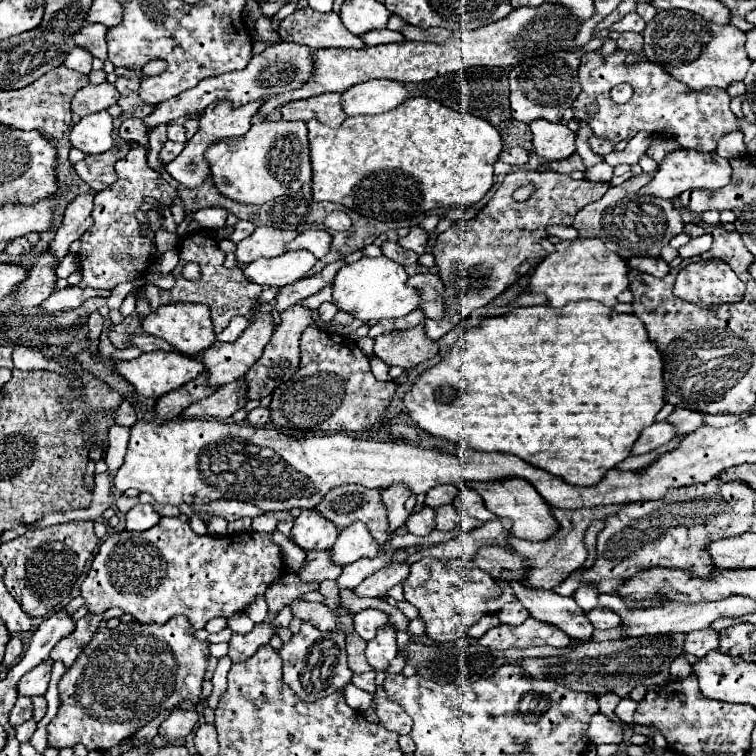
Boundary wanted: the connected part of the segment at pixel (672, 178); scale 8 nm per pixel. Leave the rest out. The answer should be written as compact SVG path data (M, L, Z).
M675 151L665 157L665 161L659 165L655 177L649 185L641 189L645 195L655 195L661 199L673 199L679 193L687 189L721 189L731 181L731 165L727 159L719 157L717 153L701 153L701 151Z

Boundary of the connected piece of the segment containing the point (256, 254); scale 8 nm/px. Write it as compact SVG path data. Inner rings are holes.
M257 227L247 239L237 243L235 257L239 265L249 265L255 259L261 257L277 257L285 249L289 241L297 237L295 231L279 231L273 227Z

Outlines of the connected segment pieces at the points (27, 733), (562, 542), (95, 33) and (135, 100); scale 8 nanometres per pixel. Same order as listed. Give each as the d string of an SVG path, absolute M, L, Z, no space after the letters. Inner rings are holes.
M33 719L25 721L23 725L19 725L19 727L17 727L17 739L19 739L21 743L27 743L27 741L31 739L31 735L33 735L35 727L37 727L37 723L35 723Z
M601 507L603 511L595 511L595 509L579 509L579 511L567 511L563 509L552 509L552 514L560 524L559 531L553 536L549 537L547 541L523 541L517 537L511 537L511 545L513 551L519 551L519 555L529 557L529 575L523 579L525 585L533 587L533 589L555 589L567 575L571 575L575 569L583 567L587 555L585 555L585 529L593 523L593 521L603 521L609 515L615 515L615 511L605 511L611 507ZM571 523L571 527L567 525Z
M83 25L79 33L75 33L75 45L81 49L87 49L93 57L107 61L107 43L105 43L105 33L103 25Z
M129 71L127 75L123 75L123 77L119 77L115 81L115 87L119 91L117 105L125 111L121 117L117 117L113 121L115 133L117 133L117 129L119 129L119 125L121 125L121 121L125 117L147 117L153 111L153 105L147 105L139 97L139 83L141 83L141 77L137 73L133 73L133 71Z

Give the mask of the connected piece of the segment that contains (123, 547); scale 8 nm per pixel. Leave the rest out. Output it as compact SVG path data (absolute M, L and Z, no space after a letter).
M187 515L163 517L155 527L143 533L119 531L109 535L91 563L91 569L81 583L81 595L89 605L89 613L105 613L111 607L121 607L139 623L165 623L171 617L185 615L193 629L203 629L215 617L231 617L245 611L265 589L283 575L281 549L271 541L271 533L233 533L225 537L195 535Z

